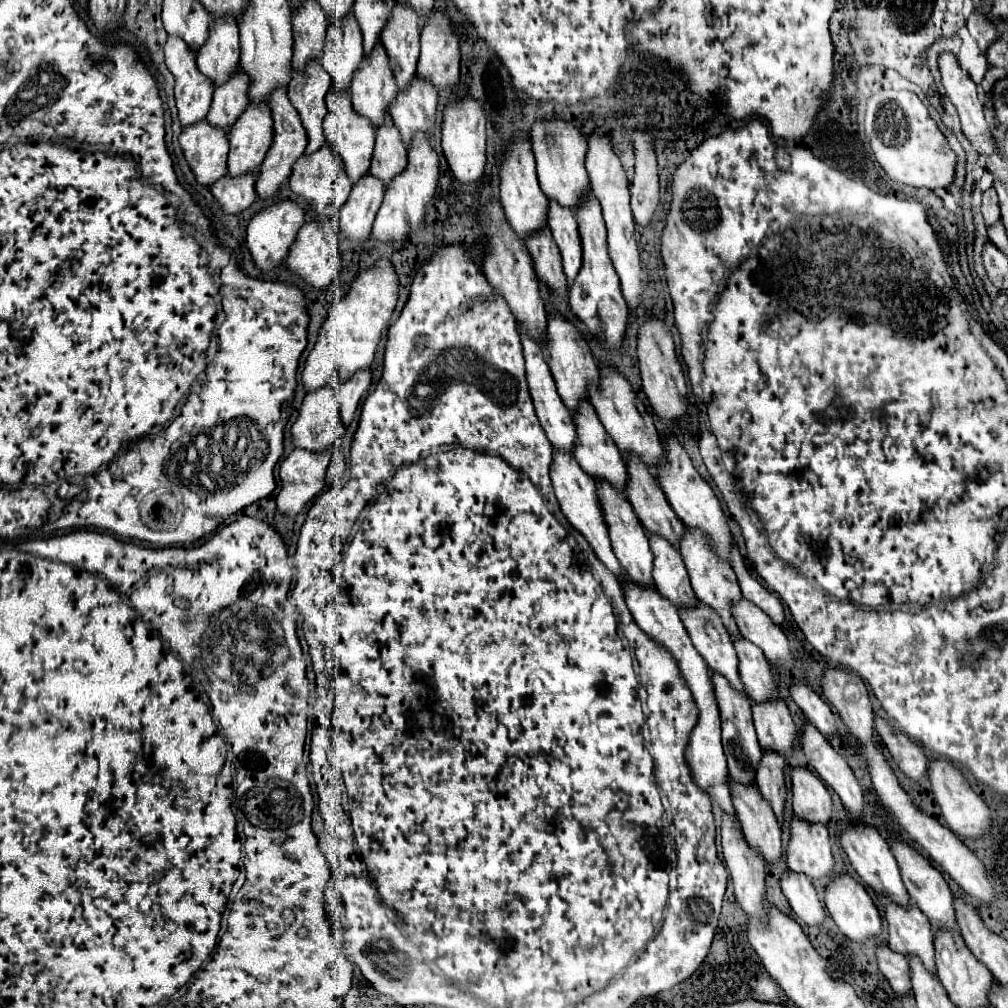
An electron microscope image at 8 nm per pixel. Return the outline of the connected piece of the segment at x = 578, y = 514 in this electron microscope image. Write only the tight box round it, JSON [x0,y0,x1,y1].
[550,450,624,584]

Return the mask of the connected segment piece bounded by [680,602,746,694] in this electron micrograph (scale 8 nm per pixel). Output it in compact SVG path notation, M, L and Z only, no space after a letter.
M698 602L694 610L680 610L680 618L692 638L694 648L706 660L708 668L724 676L734 690L746 694L738 674L738 656L734 644L730 642L722 622L718 622L718 614L710 612L710 608Z

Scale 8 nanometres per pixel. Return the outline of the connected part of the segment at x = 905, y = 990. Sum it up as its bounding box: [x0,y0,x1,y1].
[876,946,912,998]

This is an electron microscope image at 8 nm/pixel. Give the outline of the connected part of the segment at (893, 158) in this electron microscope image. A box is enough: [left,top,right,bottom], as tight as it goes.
[864,90,956,188]

